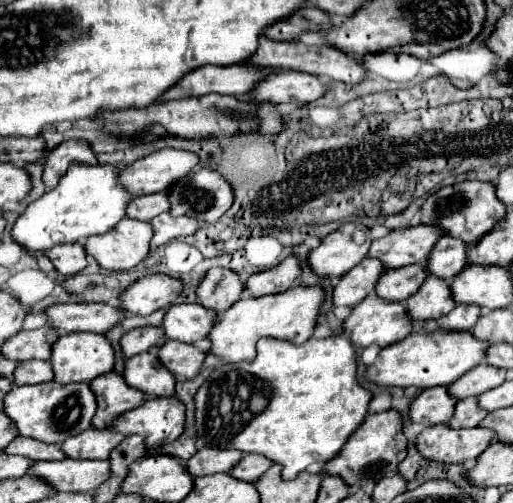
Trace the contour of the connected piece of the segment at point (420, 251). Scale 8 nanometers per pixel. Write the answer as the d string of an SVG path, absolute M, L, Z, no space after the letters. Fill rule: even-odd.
M425 223L391 231L389 235L373 241L369 257L377 257L387 269L397 269L413 263L427 263L435 243L447 235L441 227L429 227Z

